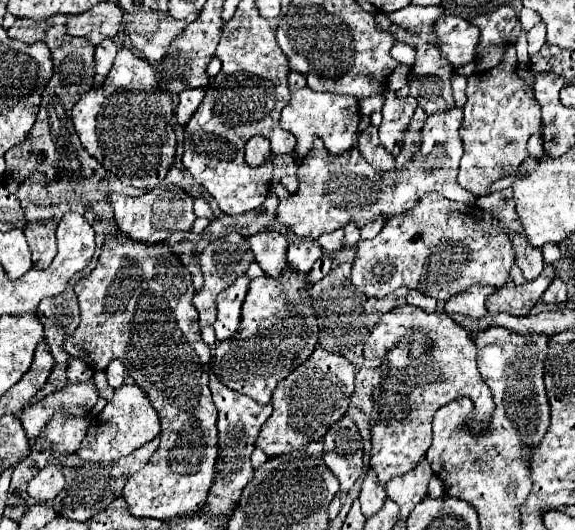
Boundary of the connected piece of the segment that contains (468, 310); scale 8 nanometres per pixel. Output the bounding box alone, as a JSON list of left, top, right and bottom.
[445,287,493,317]

